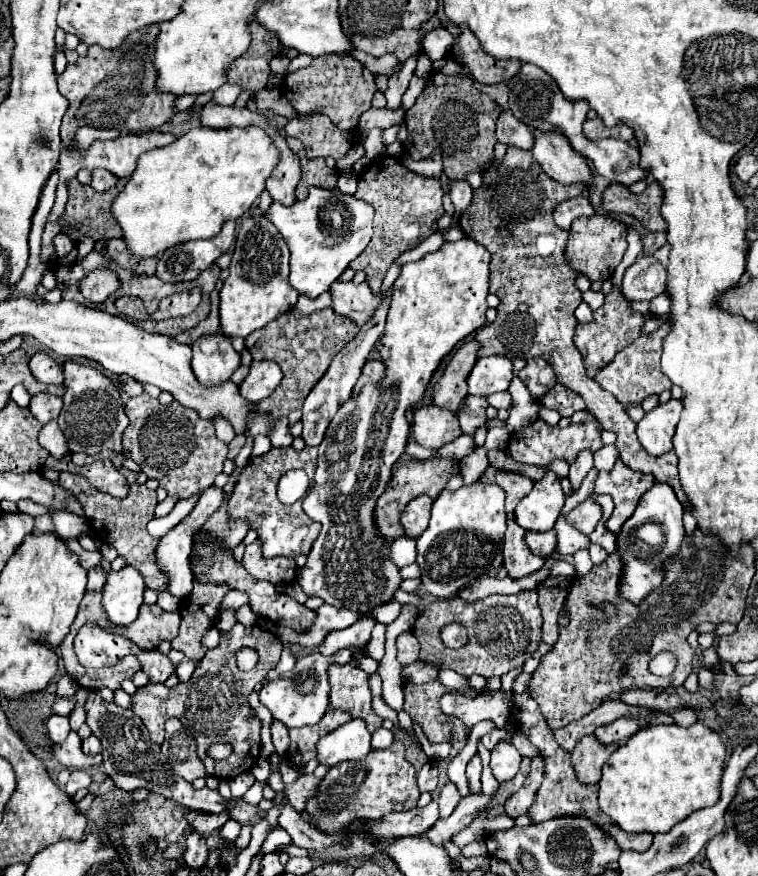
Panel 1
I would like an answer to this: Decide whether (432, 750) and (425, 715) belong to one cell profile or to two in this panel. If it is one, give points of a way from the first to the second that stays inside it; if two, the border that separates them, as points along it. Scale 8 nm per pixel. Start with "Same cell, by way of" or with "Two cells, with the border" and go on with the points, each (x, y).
Two cells, with the border (413, 722), (418, 723), (418, 725), (422, 727), (423, 732), (426, 734), (426, 737), (431, 742), (451, 743)

